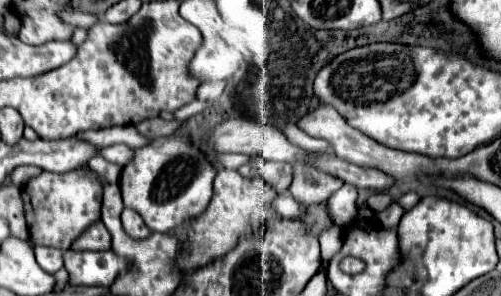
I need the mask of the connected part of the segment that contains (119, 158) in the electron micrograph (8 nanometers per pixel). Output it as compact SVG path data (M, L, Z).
M119 143L119 145L111 145L111 147L105 147L101 149L101 157L105 157L107 161L123 167L129 159L131 159L131 147Z

